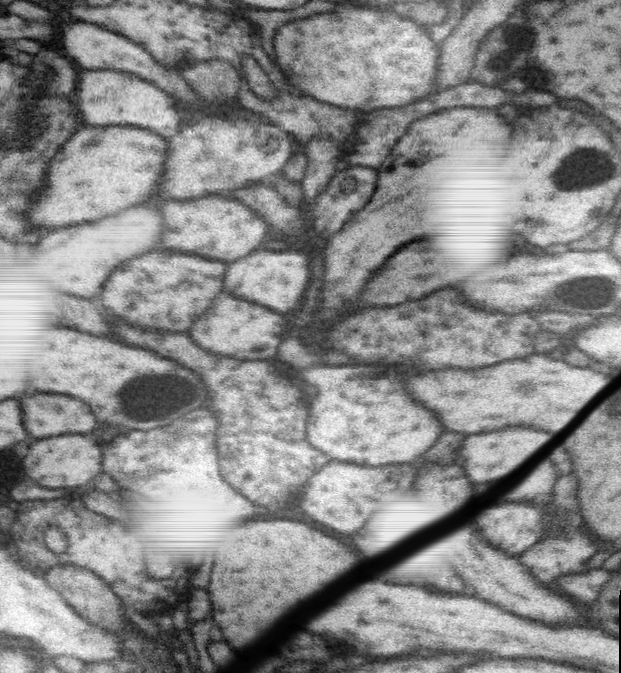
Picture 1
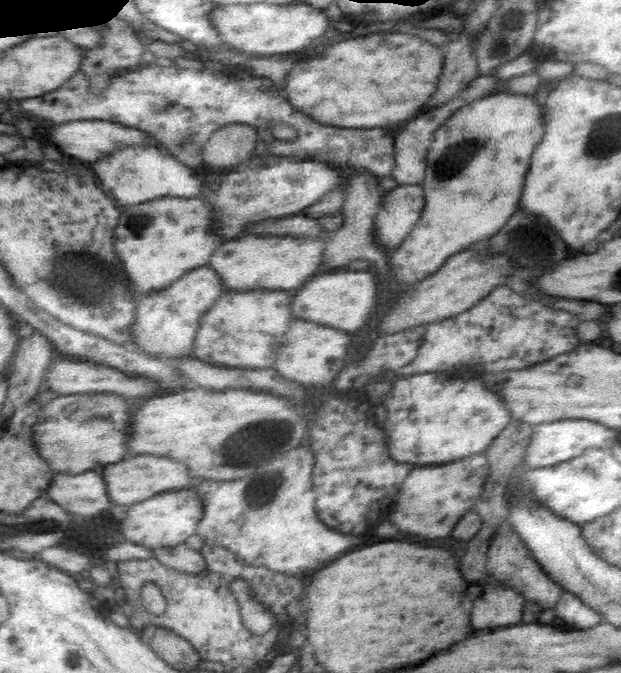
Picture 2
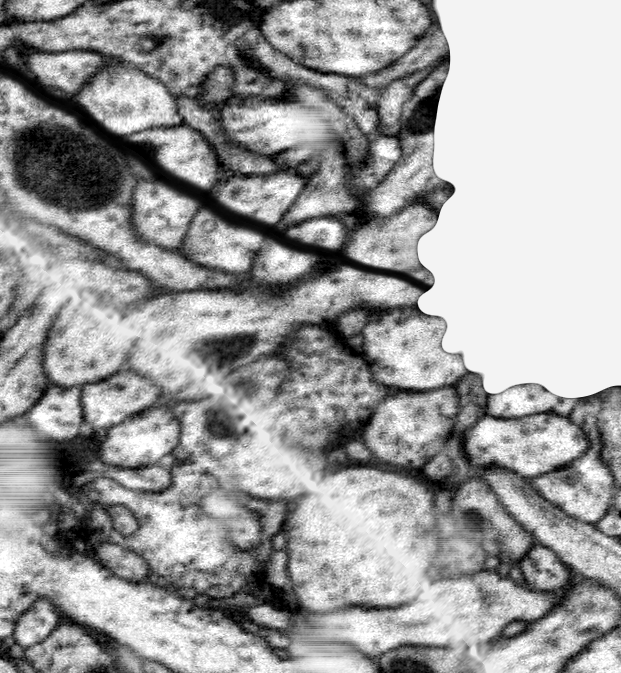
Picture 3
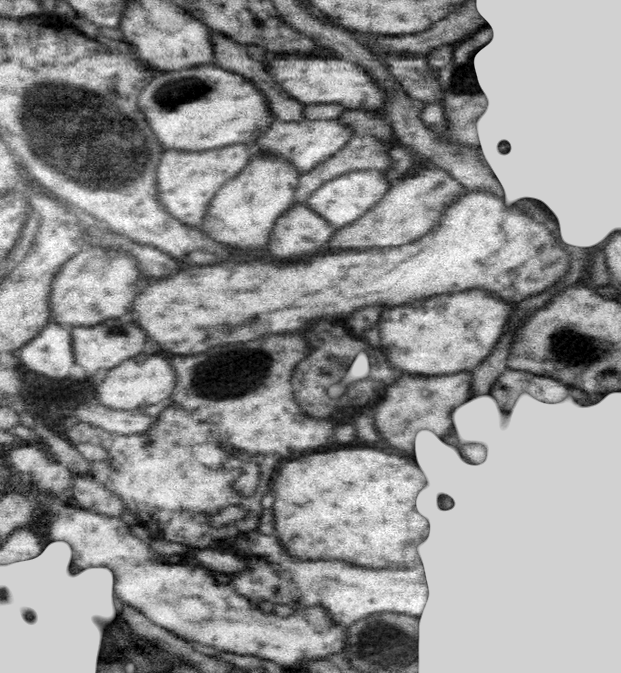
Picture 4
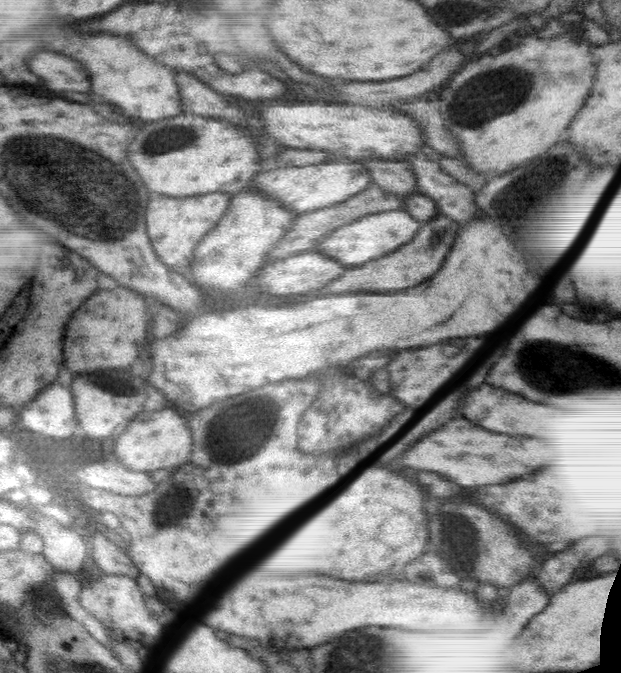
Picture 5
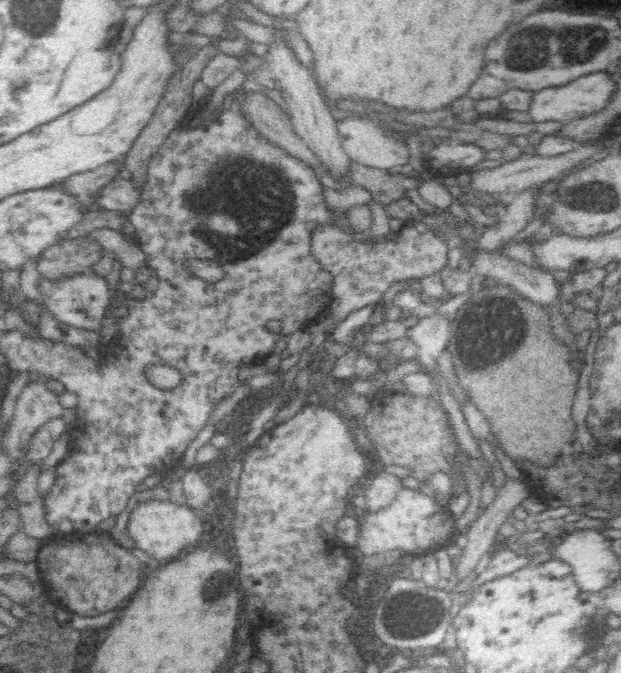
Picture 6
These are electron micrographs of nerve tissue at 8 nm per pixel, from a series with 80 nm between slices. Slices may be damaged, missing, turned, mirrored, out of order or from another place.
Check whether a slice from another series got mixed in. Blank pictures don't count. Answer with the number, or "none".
6

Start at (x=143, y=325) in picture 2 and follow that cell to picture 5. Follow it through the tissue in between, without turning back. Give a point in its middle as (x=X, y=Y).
(x=173, y=226)

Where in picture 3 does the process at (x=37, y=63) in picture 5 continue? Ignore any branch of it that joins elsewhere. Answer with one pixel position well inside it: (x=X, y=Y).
(x=67, y=70)

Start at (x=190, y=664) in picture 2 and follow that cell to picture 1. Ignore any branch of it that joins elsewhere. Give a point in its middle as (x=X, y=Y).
(x=85, y=591)

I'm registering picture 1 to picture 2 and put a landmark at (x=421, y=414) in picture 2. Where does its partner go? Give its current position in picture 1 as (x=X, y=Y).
(x=353, y=408)

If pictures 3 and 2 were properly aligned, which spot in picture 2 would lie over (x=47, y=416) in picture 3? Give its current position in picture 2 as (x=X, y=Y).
(x=64, y=493)

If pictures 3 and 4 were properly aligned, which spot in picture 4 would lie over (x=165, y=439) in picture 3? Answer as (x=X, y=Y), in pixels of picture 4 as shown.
(x=156, y=391)

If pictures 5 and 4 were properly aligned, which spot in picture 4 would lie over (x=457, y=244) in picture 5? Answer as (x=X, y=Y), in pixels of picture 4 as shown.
(x=446, y=200)

